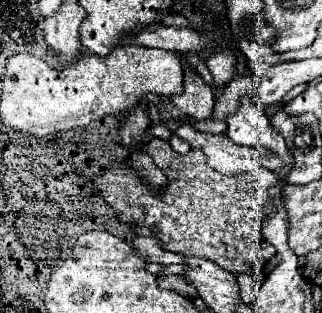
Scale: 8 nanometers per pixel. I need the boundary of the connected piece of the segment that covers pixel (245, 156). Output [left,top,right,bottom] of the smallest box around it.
[175,120,283,174]

